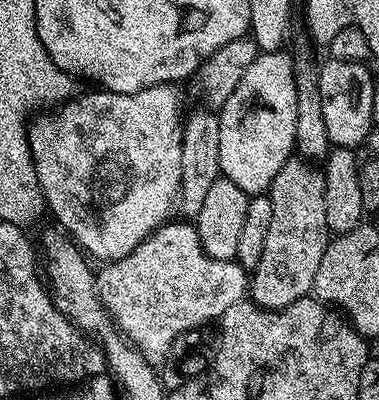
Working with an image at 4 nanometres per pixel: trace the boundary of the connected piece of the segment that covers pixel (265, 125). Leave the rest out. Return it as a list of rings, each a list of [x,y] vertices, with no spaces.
[[[278,52],[259,53],[257,63],[244,72],[236,92],[220,108],[221,177],[232,180],[251,196],[269,191],[276,172],[286,163],[285,150],[294,145],[296,100],[287,96],[294,76],[292,66],[277,66],[283,57]]]

